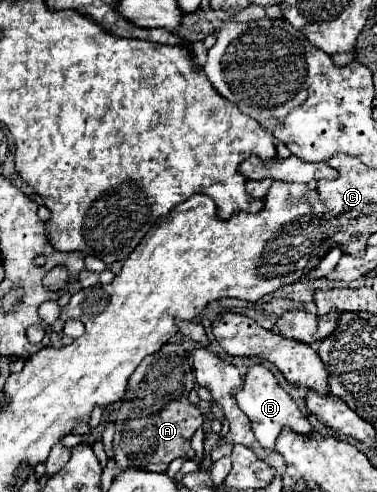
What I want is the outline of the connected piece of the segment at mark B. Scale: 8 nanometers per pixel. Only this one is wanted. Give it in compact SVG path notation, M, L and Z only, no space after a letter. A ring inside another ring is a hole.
M254 365L248 369L242 389L236 391L236 401L238 401L238 407L248 415L258 443L268 451L276 451L276 437L280 435L280 431L284 427L290 427L294 433L300 433L300 435L312 435L314 433L312 425L300 413L294 399L280 387L280 383L272 375L272 371L266 369L264 365Z

